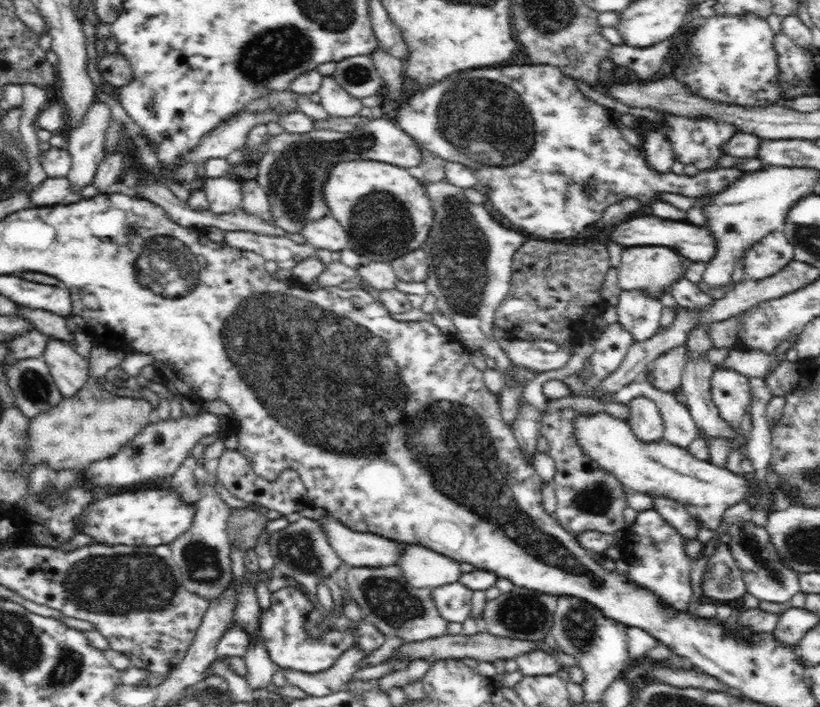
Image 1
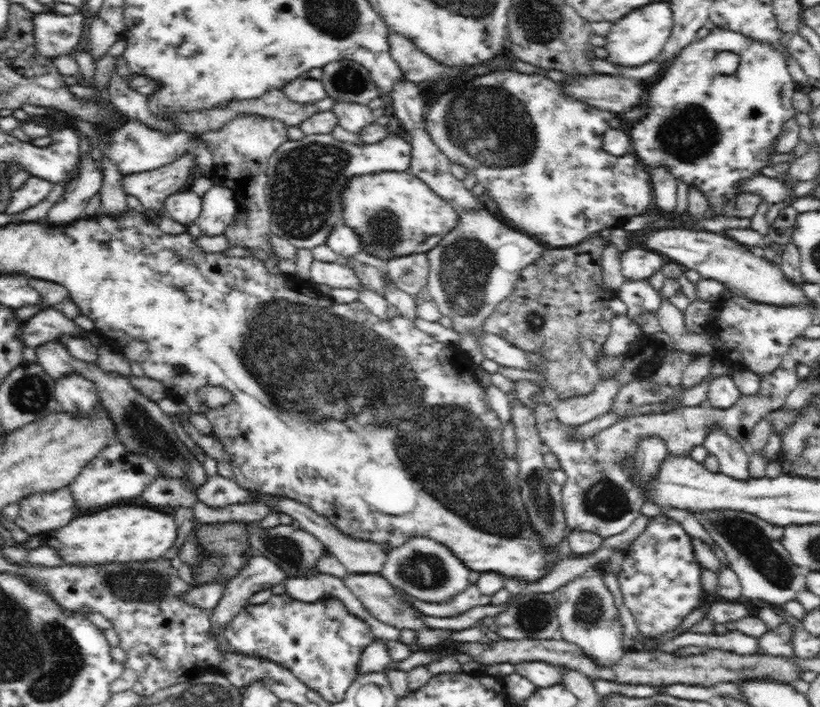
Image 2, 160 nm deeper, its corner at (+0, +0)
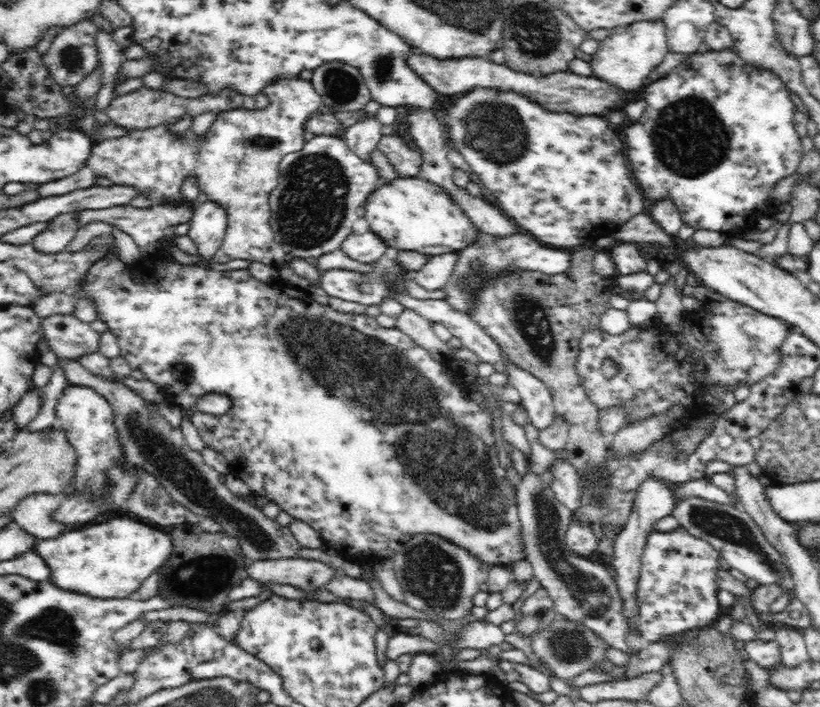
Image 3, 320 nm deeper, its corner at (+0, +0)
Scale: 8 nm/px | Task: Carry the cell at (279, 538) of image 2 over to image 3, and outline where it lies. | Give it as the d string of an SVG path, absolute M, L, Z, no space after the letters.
M58 357L58 365L64 369L69 384L93 388L106 397L114 409L114 425L124 458L129 464L142 467L156 477L174 502L183 504L198 516L217 522L221 531L240 542L248 561L298 558L302 547L289 527L281 526L276 520L266 517L261 509L233 494L221 480L222 475L204 462L201 453L190 449L180 428L172 427L164 419L157 403L144 400L120 380L109 380L88 372L77 359Z

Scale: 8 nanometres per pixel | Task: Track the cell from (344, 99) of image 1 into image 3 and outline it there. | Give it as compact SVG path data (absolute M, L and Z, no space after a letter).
M361 119L346 129L342 140L364 162L372 162L370 154L378 149L378 142L383 138L383 125L376 119Z

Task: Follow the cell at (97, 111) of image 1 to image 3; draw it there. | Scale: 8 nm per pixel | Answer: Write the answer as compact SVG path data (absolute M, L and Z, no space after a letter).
M77 212L58 214L48 222L45 230L33 238L33 247L42 254L58 254L74 240L80 227L77 223Z

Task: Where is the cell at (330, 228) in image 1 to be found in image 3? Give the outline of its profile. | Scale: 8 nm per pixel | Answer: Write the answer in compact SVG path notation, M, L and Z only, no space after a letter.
M370 230L360 235L348 234L340 248L342 252L358 262L373 264L384 257L388 245Z

